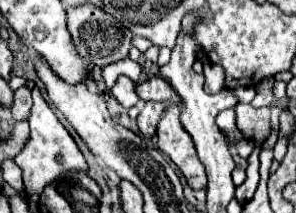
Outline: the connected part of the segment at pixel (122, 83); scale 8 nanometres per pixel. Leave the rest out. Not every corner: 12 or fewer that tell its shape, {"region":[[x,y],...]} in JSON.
{"region":[[125,75],[117,79],[111,93],[125,109],[139,101],[135,83]]}

